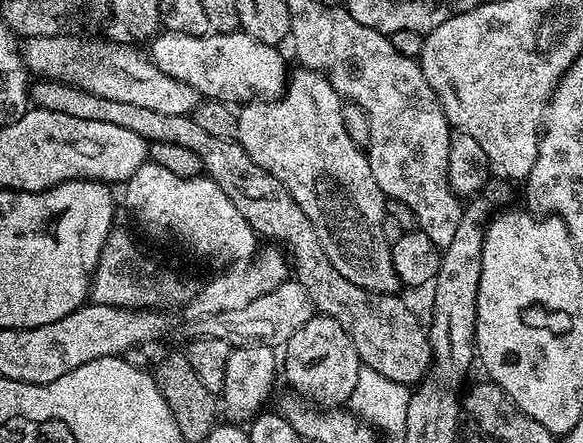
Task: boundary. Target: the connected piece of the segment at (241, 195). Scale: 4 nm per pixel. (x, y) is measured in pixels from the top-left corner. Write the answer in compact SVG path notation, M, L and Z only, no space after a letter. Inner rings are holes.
M37 81L31 87L33 107L51 109L51 113L68 113L70 117L79 117L82 121L107 121L107 125L120 125L130 133L139 133L152 143L174 143L191 149L199 156L205 166L204 174L231 197L231 205L243 213L247 225L257 232L262 240L272 241L287 252L292 274L296 282L307 289L314 308L320 314L331 317L343 325L343 333L351 337L364 366L391 377L406 385L417 385L430 374L433 366L433 350L429 344L426 324L417 320L417 315L401 300L400 294L388 295L375 293L347 281L335 265L323 253L319 237L315 237L315 225L307 221L307 213L295 205L295 197L267 169L255 165L247 157L247 149L236 139L224 139L207 133L194 119L193 115L175 113L155 113L155 109L143 109L140 105L131 105L131 101L111 101L95 93L75 87L72 83L60 81Z

